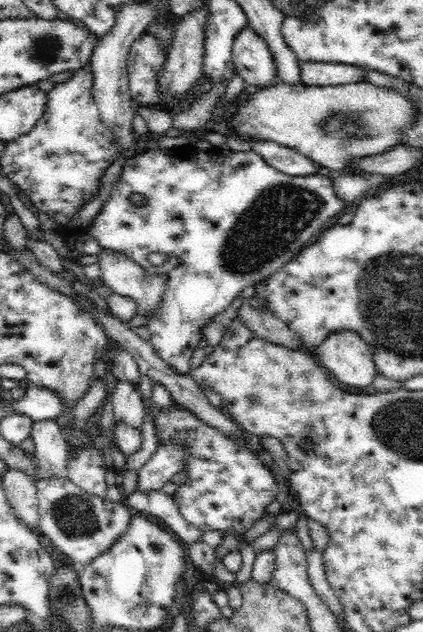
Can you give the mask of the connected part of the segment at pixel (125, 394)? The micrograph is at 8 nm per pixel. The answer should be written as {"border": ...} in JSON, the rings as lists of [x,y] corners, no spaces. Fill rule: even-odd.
{"border":[[[120,382],[116,390],[109,396],[111,398],[114,419],[122,420],[125,424],[134,427],[141,434],[144,422],[145,406],[140,394],[134,391],[134,385]]]}

